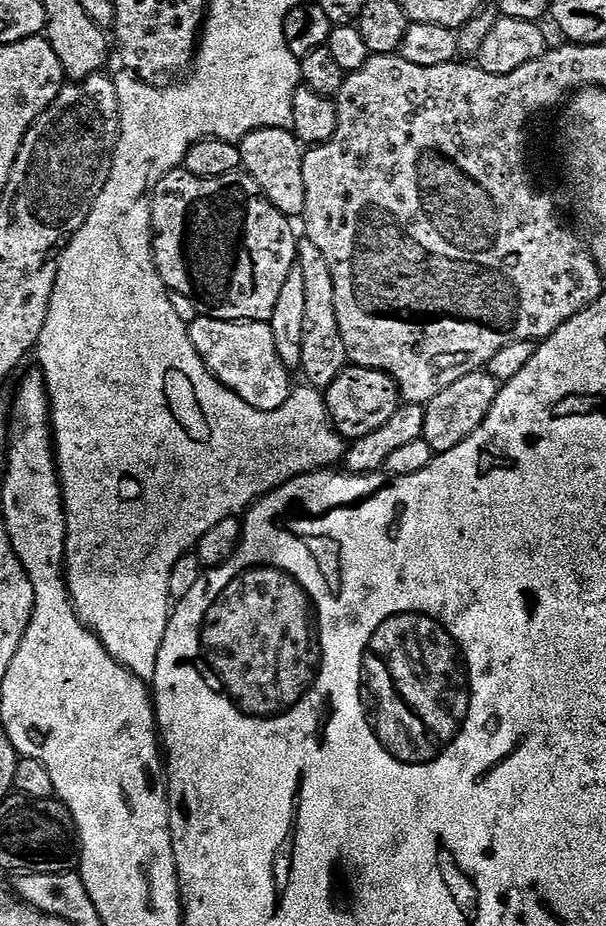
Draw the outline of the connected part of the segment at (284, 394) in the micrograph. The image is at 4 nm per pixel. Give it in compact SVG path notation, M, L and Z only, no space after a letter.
M200 316L191 321L188 336L213 375L259 412L276 412L292 397L294 383L288 373L289 365L280 356L271 323Z

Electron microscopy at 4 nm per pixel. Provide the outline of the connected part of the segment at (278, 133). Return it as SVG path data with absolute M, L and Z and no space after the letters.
M257 128L238 144L243 171L255 178L261 190L278 211L289 218L303 213L308 206L304 152L302 145L288 128Z

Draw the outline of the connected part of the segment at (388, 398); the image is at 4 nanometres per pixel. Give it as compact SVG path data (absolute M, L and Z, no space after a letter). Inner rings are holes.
M349 366L340 372L326 390L326 403L336 431L345 438L355 438L378 430L378 426L386 423L393 416L394 410L400 408L402 397L396 379L388 373L373 368Z

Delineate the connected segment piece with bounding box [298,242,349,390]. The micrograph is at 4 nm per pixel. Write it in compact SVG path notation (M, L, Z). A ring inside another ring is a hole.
M304 242L298 248L298 264L304 274L304 285L306 286L306 318L304 319L304 346L300 351L301 363L304 364L304 376L309 385L317 390L326 390L326 380L334 374L334 368L338 366L338 362L342 362L342 354L349 354L349 352L342 352L342 346L338 342L336 336L337 330L340 326L334 326L334 314L332 311L338 306L330 306L330 277L332 274L326 274L326 266L322 264L322 257L324 253L321 252L317 244L311 242Z

